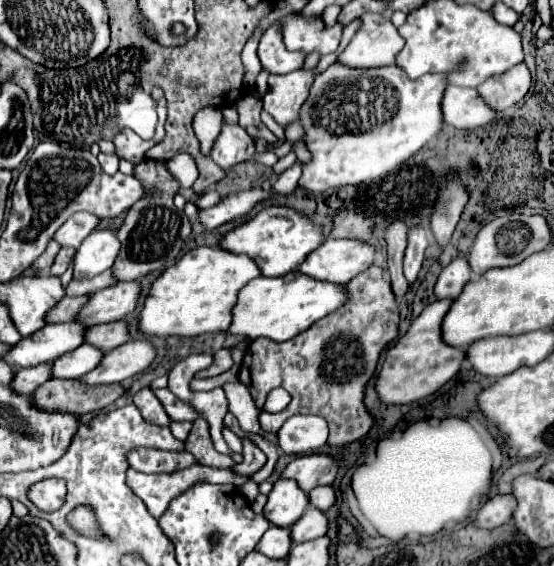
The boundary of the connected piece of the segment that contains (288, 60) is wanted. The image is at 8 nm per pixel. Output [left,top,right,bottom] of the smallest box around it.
[257,23,303,75]

